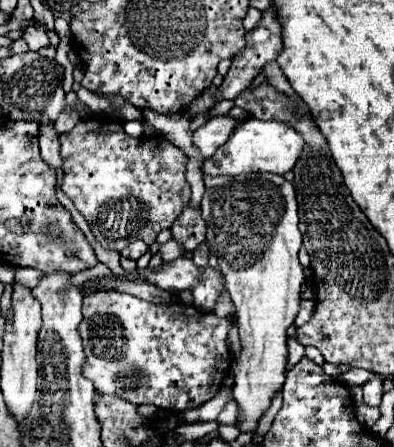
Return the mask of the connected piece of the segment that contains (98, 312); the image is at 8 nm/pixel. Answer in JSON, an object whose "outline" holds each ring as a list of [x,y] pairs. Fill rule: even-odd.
{"outline":[[[95,292],[83,300],[83,320],[79,334],[83,338],[85,364],[83,376],[95,384],[99,394],[113,394],[131,404],[153,404],[165,410],[183,412],[211,400],[223,386],[231,364],[227,350],[227,332],[233,318],[219,318],[213,312],[201,312],[195,306],[153,304],[131,294]]]}

